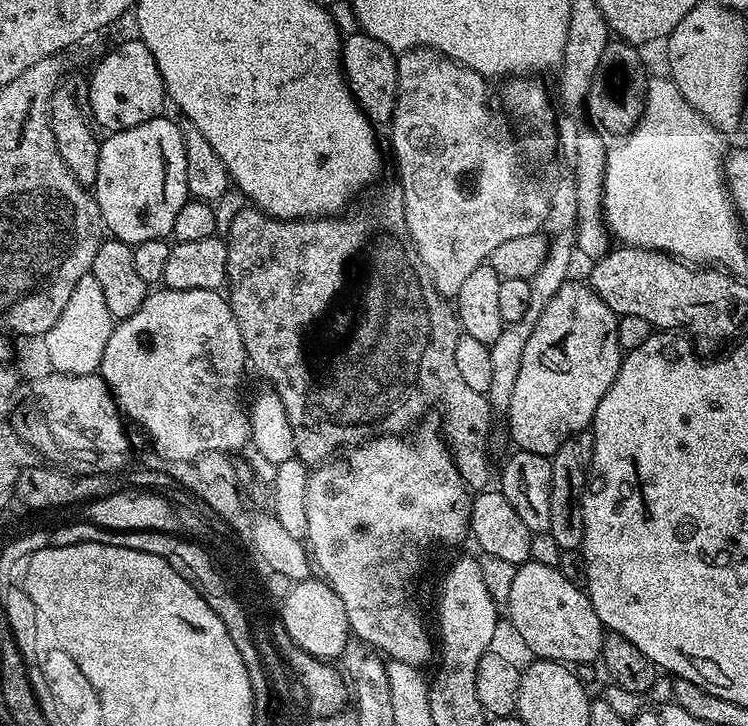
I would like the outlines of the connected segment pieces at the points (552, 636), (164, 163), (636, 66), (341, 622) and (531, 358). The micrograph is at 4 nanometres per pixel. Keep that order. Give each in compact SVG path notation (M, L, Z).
M529 560L526 564L521 564L516 569L514 574L514 582L510 585L510 598L506 605L506 616L507 619L511 620L514 624L515 629L522 634L522 644L523 647L526 646L533 653L533 657L539 658L541 660L557 660L560 664L567 664L569 666L575 666L578 664L590 664L595 665L597 661L601 659L602 653L604 651L604 638L606 635L606 629L604 623L598 618L598 614L594 610L594 606L590 602L587 591L581 585L570 582L566 579L563 574L561 574L559 568L551 568L550 566L542 566L542 562L534 562Z
M161 114L138 126L105 135L100 142L98 174L94 185L96 205L105 229L115 239L133 246L171 237L174 218L178 218L178 210L182 210L190 198L186 186L186 146L180 133L180 124L166 117Z
M613 39L606 46L598 68L600 72L605 72L599 77L598 92L593 91L588 95L588 115L605 133L626 134L639 122L644 112L646 89L650 83L648 72L639 57L639 47L629 44L627 40Z
M309 578L295 581L288 595L281 599L280 617L286 630L306 654L314 655L320 660L335 661L340 656L351 639L349 618L346 615L346 606L336 591L320 578Z
M575 278L569 279L546 303L523 351L513 397L510 398L506 411L508 432L516 443L515 447L522 452L542 454L551 458L558 446L566 442L566 438L576 432L585 431L598 410L598 402L602 402L606 390L610 390L614 382L621 359L622 349L618 342L616 313L610 310L610 306L606 306L606 302L602 302L602 298L592 289L591 284L579 284Z

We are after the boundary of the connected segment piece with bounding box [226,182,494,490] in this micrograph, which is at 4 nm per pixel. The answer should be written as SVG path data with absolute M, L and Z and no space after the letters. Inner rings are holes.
M392 182L385 186L381 192L376 192L369 198L368 204L361 206L357 212L353 210L345 211L343 214L337 214L334 216L322 216L319 218L309 218L307 220L277 220L275 216L268 216L265 212L260 211L255 206L244 207L237 217L233 218L229 226L229 230L226 233L226 243L228 246L228 278L226 281L226 299L228 305L232 307L232 313L234 318L238 322L238 330L242 334L242 342L246 346L248 351L248 358L251 367L257 368L266 379L269 380L271 391L276 392L278 398L281 399L282 404L285 406L286 417L289 418L290 426L293 427L294 442L296 443L295 457L301 460L307 466L313 466L313 464L320 464L323 460L328 460L335 454L339 448L347 449L349 446L355 446L362 444L366 440L371 440L377 436L383 436L385 434L404 434L408 427L411 429L424 415L427 414L428 408L432 408L435 404L444 400L444 428L442 427L442 435L445 440L448 441L448 449L452 451L452 456L456 460L456 468L462 474L465 484L472 490L484 490L489 487L488 484L493 483L494 472L492 476L492 464L488 461L488 439L492 436L492 418L494 418L494 411L491 405L488 403L487 395L478 390L470 390L470 386L466 386L466 382L462 382L462 374L458 374L458 365L454 363L454 346L458 346L458 338L461 336L460 321L456 318L456 313L450 307L449 301L443 294L436 291L432 279L428 277L428 271L425 270L424 264L420 261L420 255L418 250L412 244L412 239L408 233L408 227L404 221L404 195L400 189L399 183ZM348 276L352 276L353 280L360 283L360 292L356 292L352 296L352 329L348 332Z

